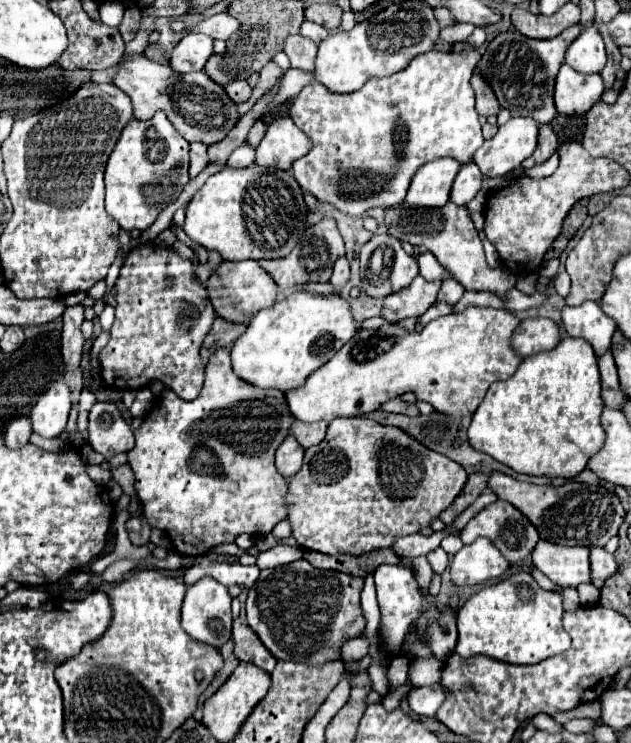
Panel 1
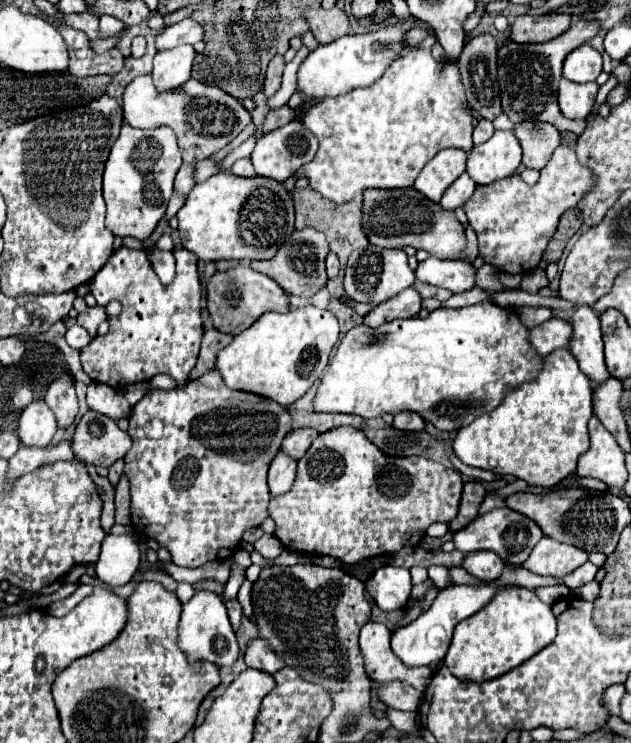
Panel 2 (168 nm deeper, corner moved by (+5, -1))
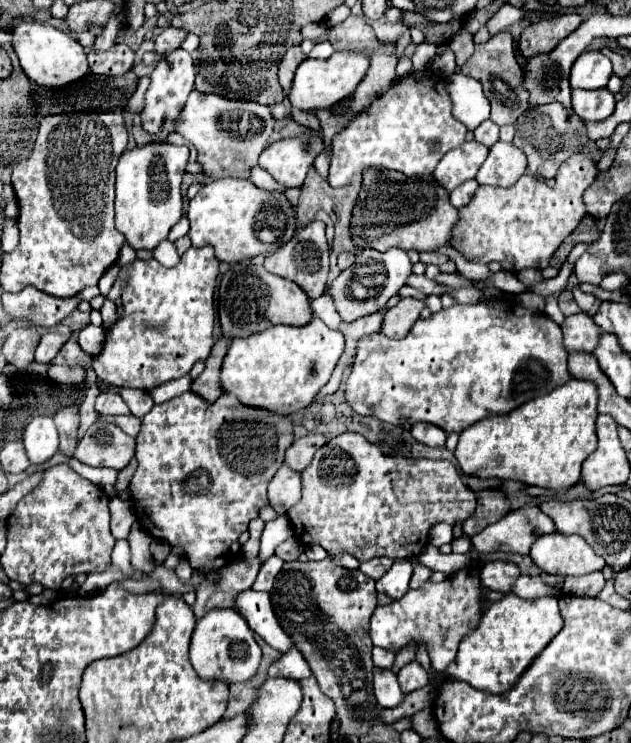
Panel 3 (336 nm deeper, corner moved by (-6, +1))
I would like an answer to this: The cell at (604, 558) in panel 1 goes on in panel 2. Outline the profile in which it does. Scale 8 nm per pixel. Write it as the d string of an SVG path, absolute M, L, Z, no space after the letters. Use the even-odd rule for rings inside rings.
M587 561L587 563L581 565L577 571L573 571L573 575L567 575L567 577L563 579L563 583L565 583L569 589L577 589L577 587L581 587L581 585L585 585L585 583L591 583L591 581L595 579L597 571L599 571L599 567L593 565L591 561Z

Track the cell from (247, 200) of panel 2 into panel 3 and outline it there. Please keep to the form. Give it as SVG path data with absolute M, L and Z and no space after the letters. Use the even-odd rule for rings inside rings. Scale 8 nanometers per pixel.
M224 177L200 187L188 205L190 233L194 247L212 245L224 263L238 263L260 253L274 253L286 245L296 231L296 215L284 193L264 193L246 179Z

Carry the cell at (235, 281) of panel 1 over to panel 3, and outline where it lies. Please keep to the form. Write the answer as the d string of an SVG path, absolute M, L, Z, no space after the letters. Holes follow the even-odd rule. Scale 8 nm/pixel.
M248 265L246 269L230 269L218 289L218 317L224 337L248 337L260 333L272 325L308 325L312 319L308 295L292 281L268 273L260 265Z

